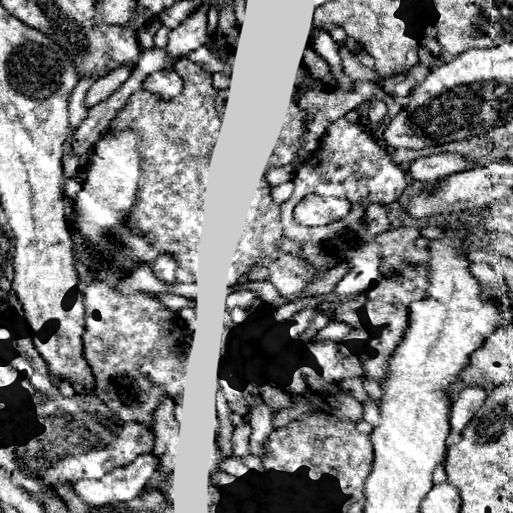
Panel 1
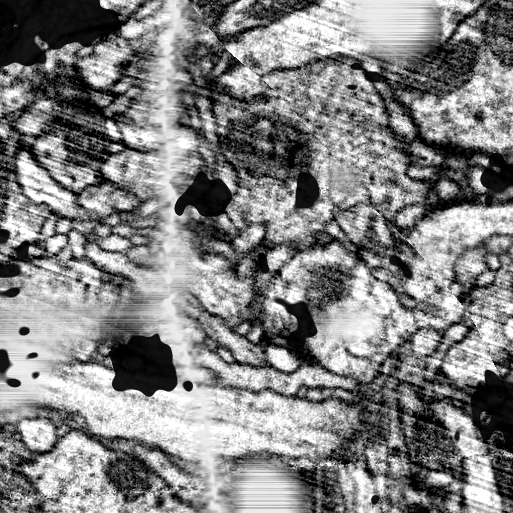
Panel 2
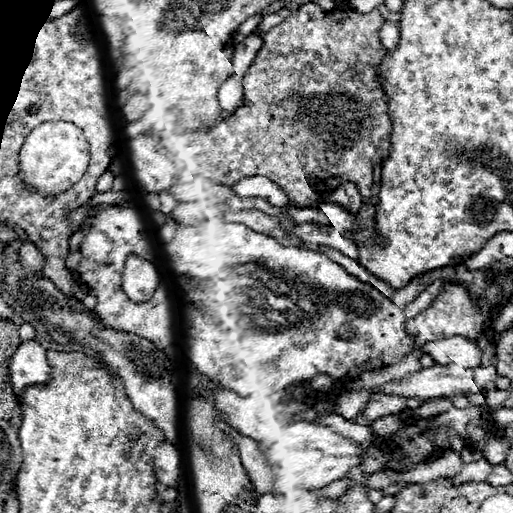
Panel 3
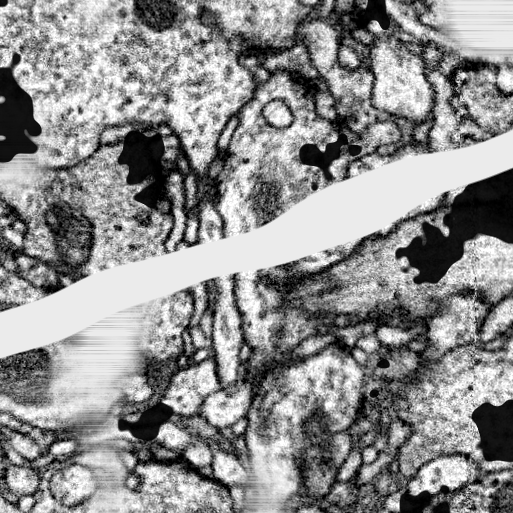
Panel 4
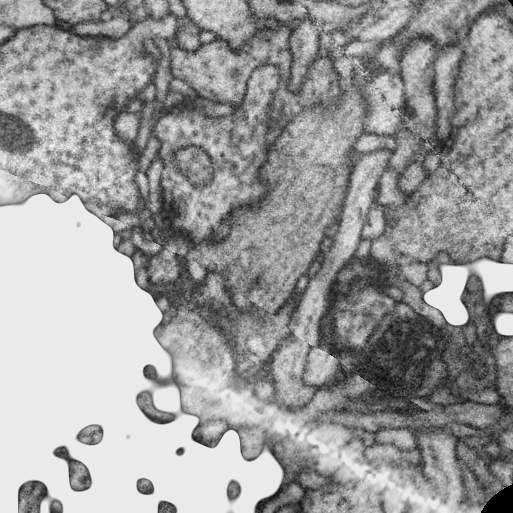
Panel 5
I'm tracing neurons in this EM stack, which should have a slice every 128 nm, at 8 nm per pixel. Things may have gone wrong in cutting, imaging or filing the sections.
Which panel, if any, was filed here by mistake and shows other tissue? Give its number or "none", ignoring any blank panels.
none

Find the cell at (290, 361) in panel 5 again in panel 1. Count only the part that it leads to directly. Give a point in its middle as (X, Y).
(74, 438)

